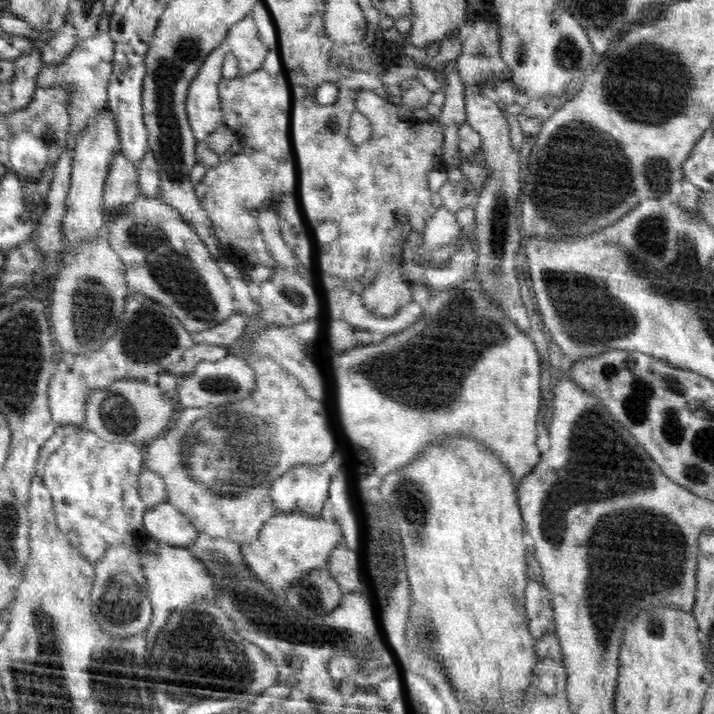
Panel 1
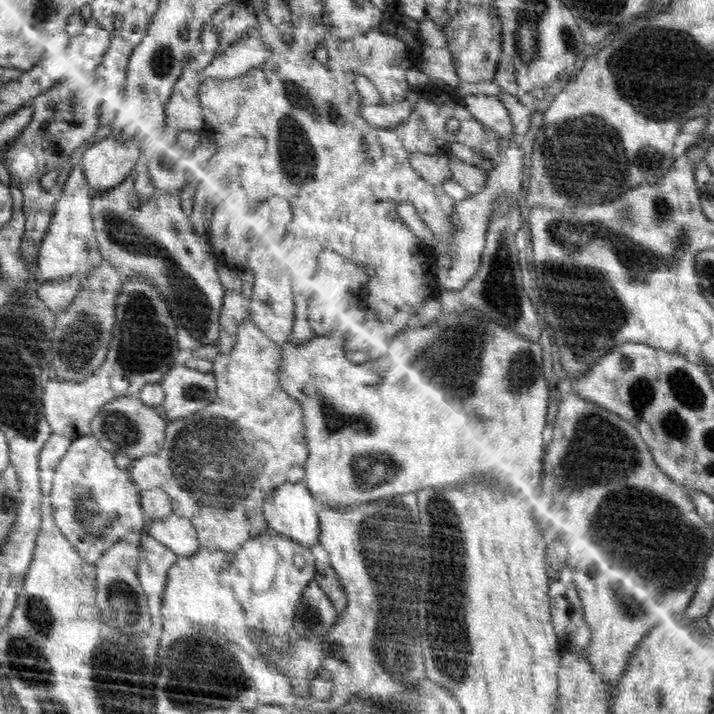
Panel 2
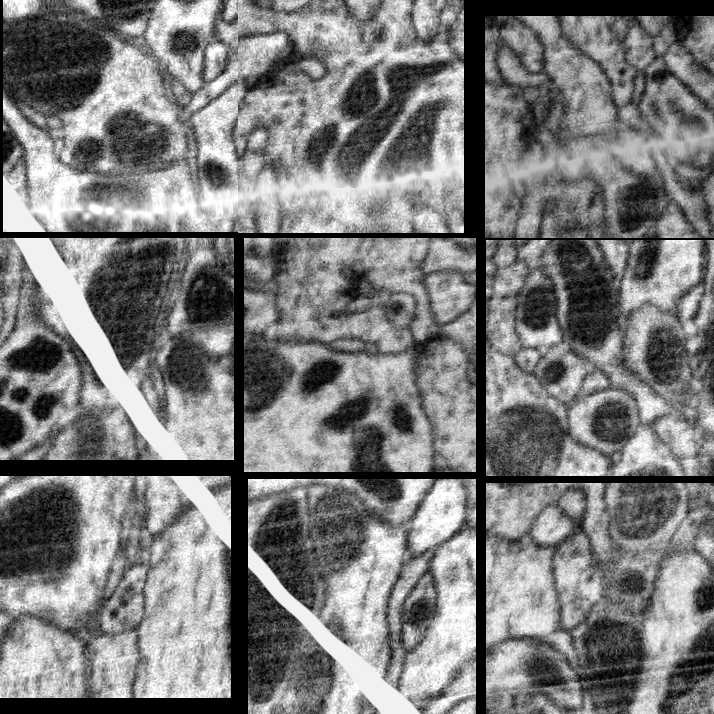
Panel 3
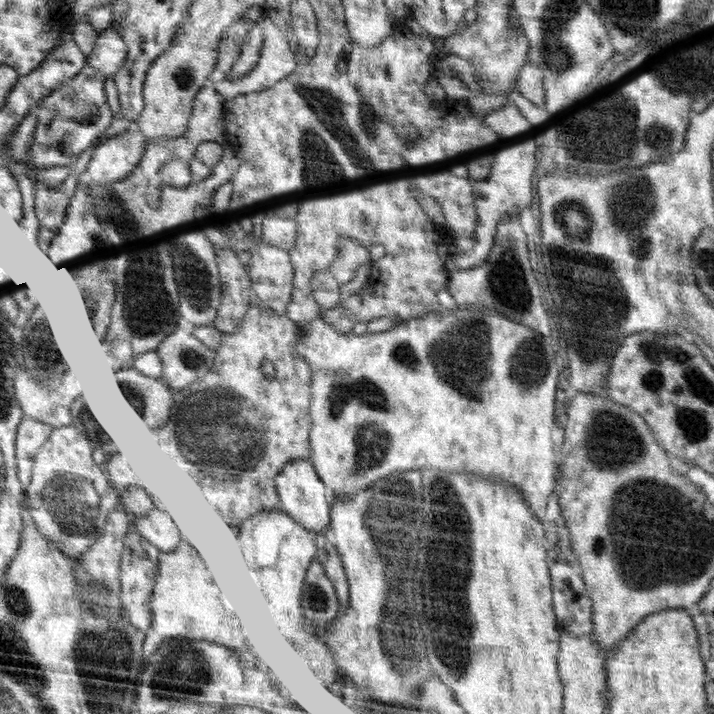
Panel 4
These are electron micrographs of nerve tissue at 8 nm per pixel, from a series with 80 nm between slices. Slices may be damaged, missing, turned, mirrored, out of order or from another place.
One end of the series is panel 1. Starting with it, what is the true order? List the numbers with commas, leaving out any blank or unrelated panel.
1, 2, 4, 3

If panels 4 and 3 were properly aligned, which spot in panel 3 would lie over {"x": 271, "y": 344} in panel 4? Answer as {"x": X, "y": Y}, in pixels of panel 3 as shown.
{"x": 462, "y": 354}

